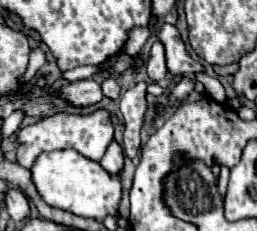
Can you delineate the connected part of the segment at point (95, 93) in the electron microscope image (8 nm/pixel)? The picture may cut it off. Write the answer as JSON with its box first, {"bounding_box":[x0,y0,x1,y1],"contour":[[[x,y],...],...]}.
{"bounding_box":[62,80,104,106],"contour":[[[80,80],[80,82],[66,84],[62,90],[62,96],[66,96],[76,106],[86,106],[86,104],[98,102],[104,94],[96,80]]]}

